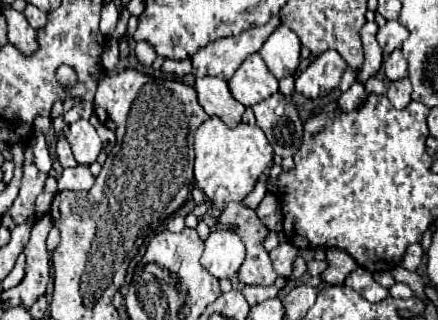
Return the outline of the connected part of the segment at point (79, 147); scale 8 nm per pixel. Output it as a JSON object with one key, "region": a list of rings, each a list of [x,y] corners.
{"region":[[[79,118],[69,126],[67,140],[71,144],[73,156],[79,164],[93,164],[97,160],[97,154],[101,152],[101,138],[97,136],[93,124],[85,118]]]}

